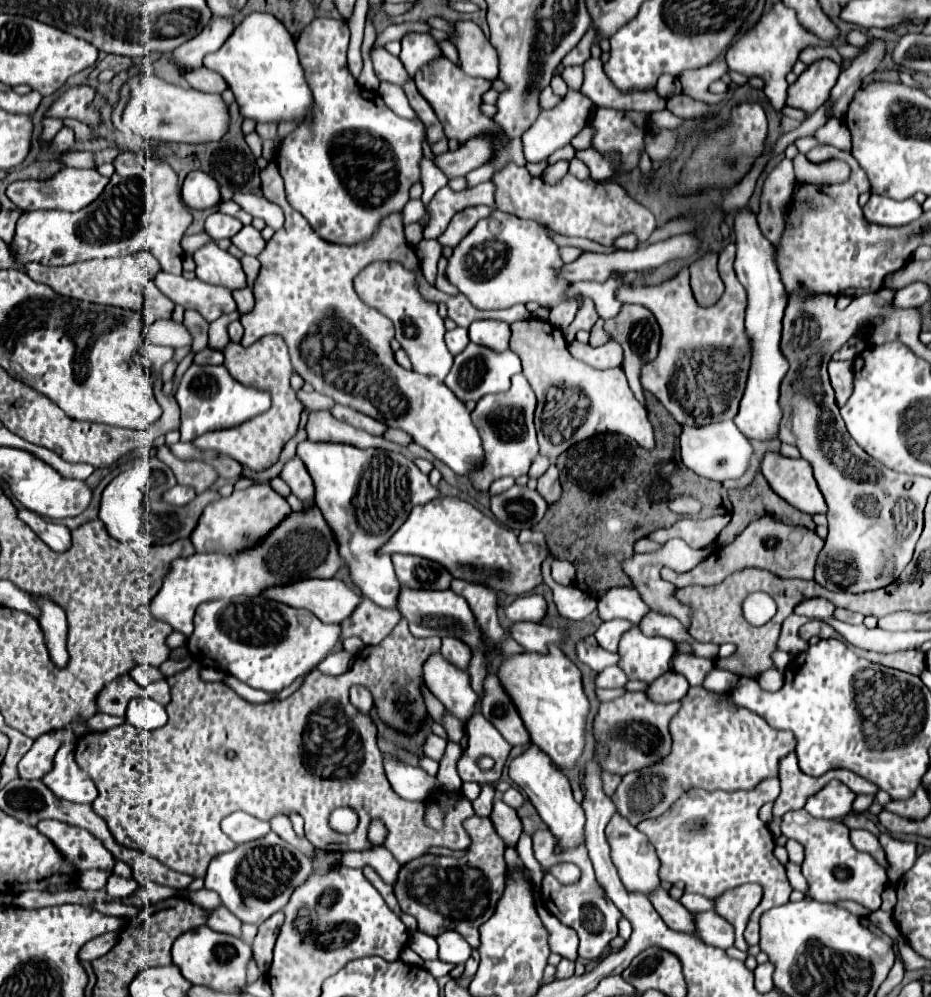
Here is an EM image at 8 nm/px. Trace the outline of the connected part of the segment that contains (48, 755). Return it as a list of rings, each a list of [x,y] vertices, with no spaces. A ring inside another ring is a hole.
[[[54,730],[36,738],[32,750],[18,762],[18,778],[40,780],[50,770],[56,750],[70,740],[76,740],[72,730]]]

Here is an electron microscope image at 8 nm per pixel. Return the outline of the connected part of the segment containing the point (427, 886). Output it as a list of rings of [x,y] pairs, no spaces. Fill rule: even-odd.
[[[472,816],[466,820],[466,832],[472,838],[472,846],[468,848],[468,854],[464,858],[452,858],[452,856],[436,856],[436,854],[424,854],[424,858],[416,858],[414,862],[408,862],[402,866],[398,874],[398,882],[394,886],[396,898],[406,914],[412,914],[418,918],[418,928],[430,936],[440,936],[442,932],[456,930],[460,932],[472,948],[476,948],[478,942],[478,928],[494,914],[496,902],[504,892],[504,878],[506,878],[506,862],[504,862],[504,842],[494,832],[494,826],[490,818]]]

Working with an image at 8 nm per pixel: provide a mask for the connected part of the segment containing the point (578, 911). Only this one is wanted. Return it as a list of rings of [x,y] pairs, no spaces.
[[[538,830],[532,840],[534,840],[534,856],[544,868],[560,864],[560,862],[572,862],[582,870],[580,880],[572,886],[566,886],[566,884],[558,882],[554,876],[546,874],[542,888],[546,888],[546,906],[548,906],[548,910],[562,924],[566,924],[566,926],[570,926],[578,932],[578,938],[580,938],[578,956],[586,958],[586,960],[600,958],[604,954],[604,950],[608,948],[610,940],[618,934],[618,920],[620,920],[622,912],[606,898],[602,886],[598,884],[598,880],[594,876],[592,862],[588,858],[588,852],[586,850],[568,850],[566,854],[554,854],[554,838],[552,838],[550,830]]]

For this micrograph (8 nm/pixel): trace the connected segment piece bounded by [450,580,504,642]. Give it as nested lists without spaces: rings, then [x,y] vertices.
[[[454,580],[450,588],[456,594],[466,598],[474,616],[482,624],[482,630],[486,630],[486,634],[490,634],[490,642],[500,642],[504,636],[504,630],[502,630],[498,616],[496,616],[498,592],[494,592],[494,588],[490,588],[490,586],[466,582],[466,580]]]

